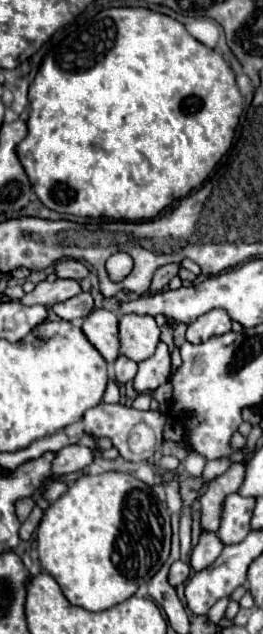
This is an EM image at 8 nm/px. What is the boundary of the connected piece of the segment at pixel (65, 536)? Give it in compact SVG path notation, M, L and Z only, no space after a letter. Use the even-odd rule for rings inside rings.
M121 471L79 477L43 515L37 551L43 571L61 587L69 603L105 611L133 597L163 567L171 547L167 505L141 479Z

